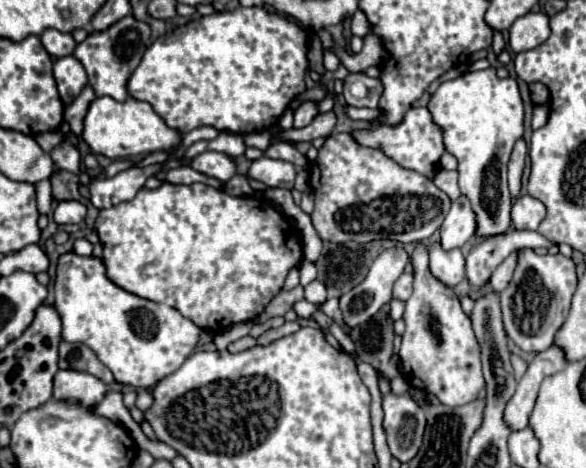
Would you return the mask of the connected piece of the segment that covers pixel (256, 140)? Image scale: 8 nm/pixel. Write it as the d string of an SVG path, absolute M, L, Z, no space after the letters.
M270 132L246 134L244 136L244 142L246 142L246 146L254 146L254 148L260 148L260 150L266 150L268 148L268 142L270 142Z

